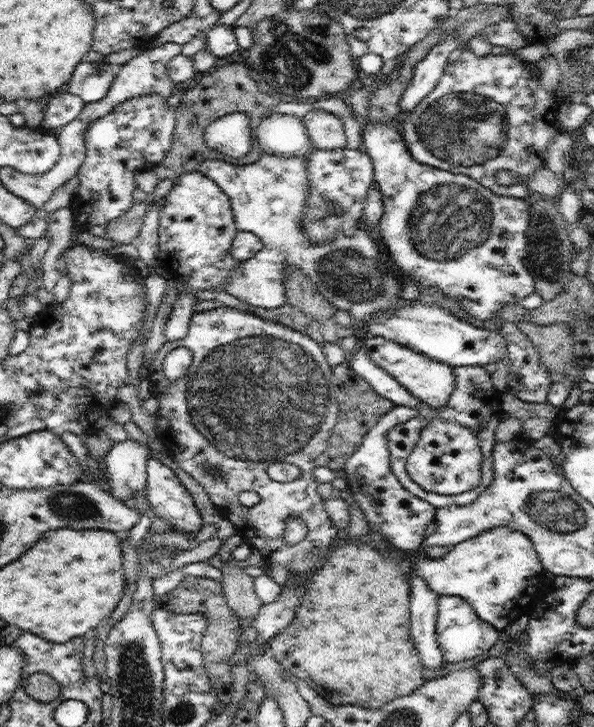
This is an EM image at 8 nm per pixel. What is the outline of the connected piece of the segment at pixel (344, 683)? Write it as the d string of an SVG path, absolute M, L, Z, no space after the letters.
M341 539L310 577L309 590L302 596L300 610L292 624L268 641L266 650L283 668L332 704L382 708L400 696L412 694L425 683L422 659L410 636L410 584L400 564L388 556L390 552L380 554L365 539L351 543Z

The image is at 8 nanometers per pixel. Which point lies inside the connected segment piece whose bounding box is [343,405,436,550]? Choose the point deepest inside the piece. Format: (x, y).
(401, 517)

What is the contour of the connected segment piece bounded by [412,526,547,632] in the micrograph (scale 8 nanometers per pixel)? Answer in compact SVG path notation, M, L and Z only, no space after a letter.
M506 526L484 529L482 533L456 544L442 558L420 558L412 561L414 571L439 595L464 599L484 622L499 632L528 617L533 601L542 595L546 572L535 551L532 539Z

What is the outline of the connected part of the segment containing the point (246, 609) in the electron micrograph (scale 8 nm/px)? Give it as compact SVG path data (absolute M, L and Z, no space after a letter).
M230 557L228 560L217 563L222 571L222 582L225 598L228 606L240 619L256 619L258 611L262 607L261 600L256 596L254 589L254 578L248 575L246 569L236 564L236 559Z

